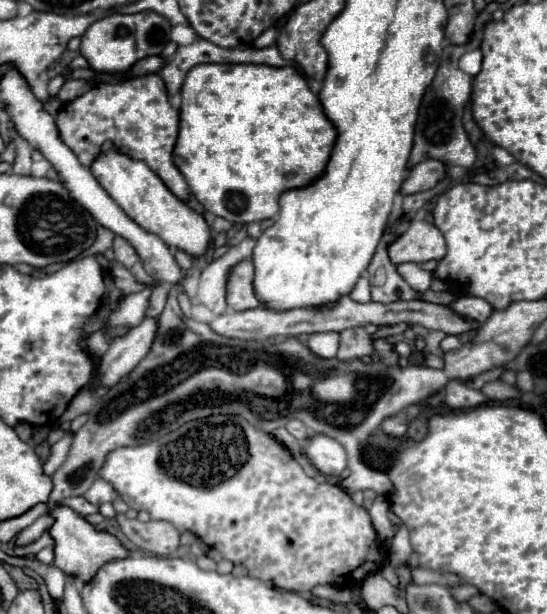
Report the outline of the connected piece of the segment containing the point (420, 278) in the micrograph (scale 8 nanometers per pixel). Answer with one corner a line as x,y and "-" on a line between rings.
400,264
398,266
398,274
416,290
416,292
424,292
430,288
430,282
434,280
430,272
422,270
418,264

